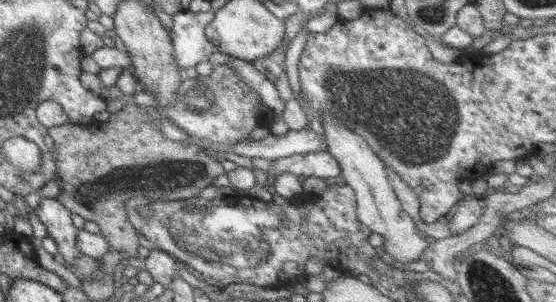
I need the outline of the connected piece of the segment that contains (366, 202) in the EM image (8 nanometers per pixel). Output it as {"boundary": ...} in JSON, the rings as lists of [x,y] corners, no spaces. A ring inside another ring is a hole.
{"boundary":[[[324,117],[321,119],[323,127],[325,151],[333,156],[333,160],[339,164],[341,180],[353,190],[356,202],[356,218],[366,226],[373,234],[383,238],[384,258],[386,261],[399,262],[402,266],[415,262],[421,258],[421,253],[427,248],[426,240],[417,234],[414,220],[401,210],[400,202],[395,197],[389,177],[385,173],[384,164],[371,148],[362,142],[361,138],[353,135],[346,127],[341,127],[334,119]]]}

